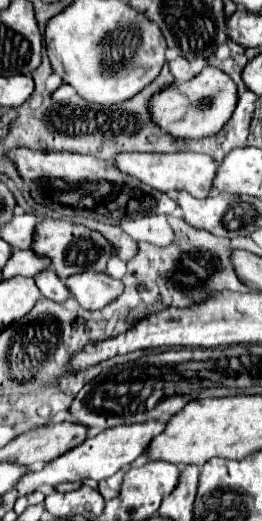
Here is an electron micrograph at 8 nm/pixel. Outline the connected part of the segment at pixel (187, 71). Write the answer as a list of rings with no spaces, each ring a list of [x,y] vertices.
[[[181,56],[169,62],[169,70],[171,70],[171,74],[173,74],[173,78],[175,78],[177,82],[187,82],[187,80],[191,80],[193,74],[195,74],[195,72],[189,68],[189,62],[187,62],[185,58],[181,58]]]

